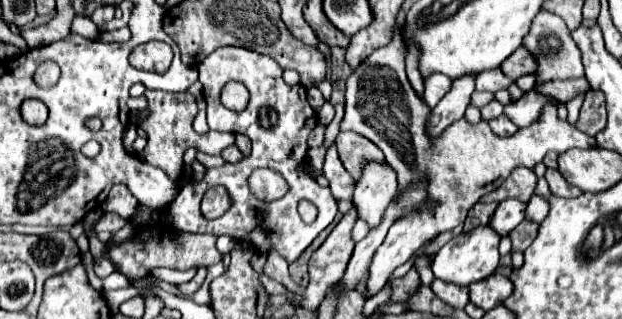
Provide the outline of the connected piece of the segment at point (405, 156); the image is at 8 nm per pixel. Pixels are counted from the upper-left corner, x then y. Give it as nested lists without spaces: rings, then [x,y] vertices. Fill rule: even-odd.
[[[395,27],[391,43],[373,51],[365,57],[357,69],[347,77],[347,101],[345,117],[341,121],[341,131],[355,131],[369,141],[373,141],[383,153],[387,163],[397,173],[397,195],[395,199],[417,181],[427,181],[427,197],[405,217],[393,221],[389,233],[381,247],[377,249],[371,265],[371,275],[367,289],[371,295],[379,293],[387,277],[403,265],[427,239],[457,227],[465,221],[467,211],[477,203],[485,193],[501,185],[515,167],[533,169],[549,151],[565,153],[573,147],[595,147],[595,137],[571,127],[567,121],[557,117],[553,105],[545,109],[545,117],[537,125],[519,129],[511,137],[495,135],[485,121],[479,125],[469,125],[465,119],[449,125],[441,135],[429,137],[425,121],[431,109],[411,87],[405,73],[407,57],[405,37],[399,27]]]

